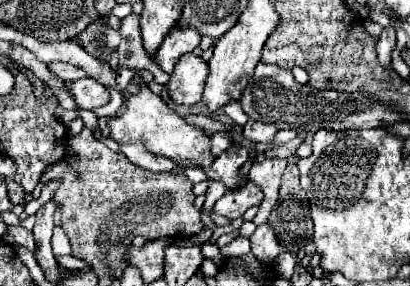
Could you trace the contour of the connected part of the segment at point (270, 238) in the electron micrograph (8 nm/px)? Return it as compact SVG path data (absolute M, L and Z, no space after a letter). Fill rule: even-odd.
M267 224L257 226L257 230L253 232L253 236L249 240L251 240L251 252L265 266L271 266L275 262L275 258L283 252L283 248L281 248L281 244L277 240L277 234L271 232L267 228Z

